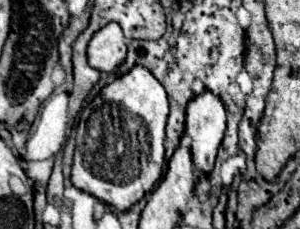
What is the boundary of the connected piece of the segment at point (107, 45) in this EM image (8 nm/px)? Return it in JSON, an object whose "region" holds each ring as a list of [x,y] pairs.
{"region":[[[108,23],[100,29],[88,45],[88,63],[100,73],[112,75],[126,59],[126,37],[118,23]]]}

